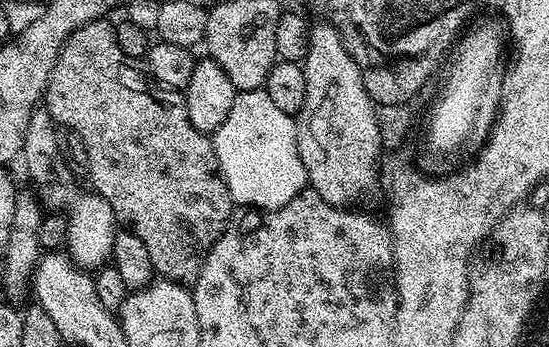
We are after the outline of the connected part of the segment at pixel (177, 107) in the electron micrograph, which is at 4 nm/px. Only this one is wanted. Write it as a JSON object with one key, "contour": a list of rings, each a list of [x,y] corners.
{"contour":[[[110,19],[94,20],[81,26],[63,43],[57,62],[49,74],[45,109],[56,125],[72,128],[87,151],[90,187],[112,207],[116,221],[127,216],[127,188],[123,185],[123,155],[127,151],[143,152],[143,228],[145,250],[157,254],[157,272],[174,284],[194,285],[203,268],[207,251],[227,231],[232,219],[231,191],[219,171],[212,137],[199,132],[189,122],[187,101],[182,91],[165,88],[141,67],[140,61],[121,54],[117,46],[115,24]]]}

